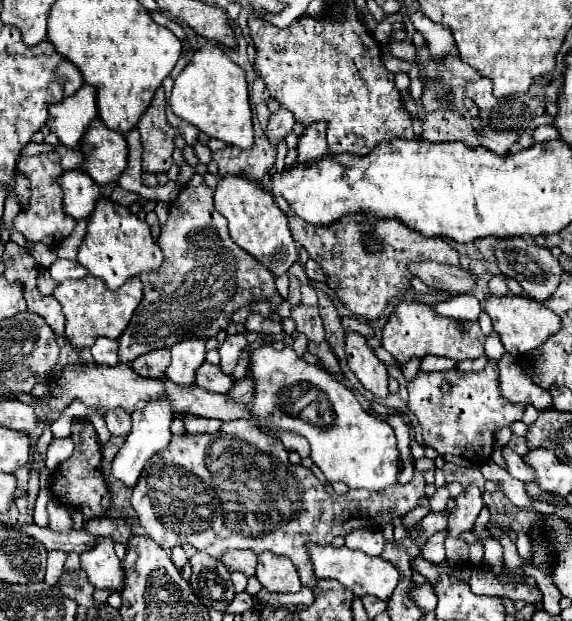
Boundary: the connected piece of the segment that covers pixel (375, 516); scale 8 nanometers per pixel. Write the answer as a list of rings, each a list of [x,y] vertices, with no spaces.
[[[234,419],[222,423],[220,431],[210,435],[174,435],[170,445],[146,463],[142,477],[132,491],[132,507],[144,531],[162,549],[174,549],[190,543],[198,551],[206,551],[212,557],[220,557],[226,549],[252,549],[256,553],[272,551],[276,555],[288,555],[294,559],[302,583],[314,589],[318,579],[312,559],[308,557],[308,543],[330,545],[336,535],[346,537],[354,529],[392,525],[396,517],[412,511],[424,495],[426,481],[418,469],[414,469],[410,483],[396,483],[396,487],[388,487],[388,491],[348,491],[346,495],[328,493],[310,469],[288,461],[288,451],[280,441],[264,435],[264,431],[248,419]]]

